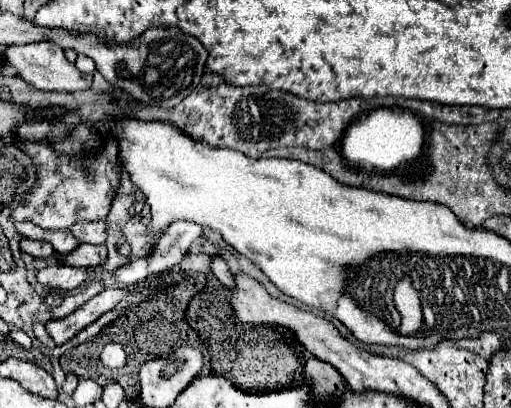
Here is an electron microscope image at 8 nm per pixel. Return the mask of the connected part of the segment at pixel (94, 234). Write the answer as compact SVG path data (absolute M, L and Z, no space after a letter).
M94 221L94 223L76 223L72 225L72 233L82 241L82 243L106 243L108 229L104 221Z

